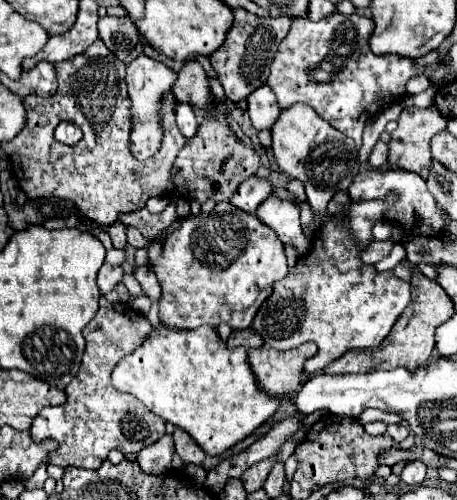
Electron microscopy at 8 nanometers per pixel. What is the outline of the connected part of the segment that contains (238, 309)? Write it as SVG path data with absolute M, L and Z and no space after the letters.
M229 202L217 204L211 212L199 212L195 218L177 218L159 238L148 241L145 248L161 284L159 318L171 330L193 330L203 324L217 328L221 322L233 330L245 330L251 326L261 304L271 296L273 284L289 274L285 246L275 230L265 226L257 216L233 208Z

